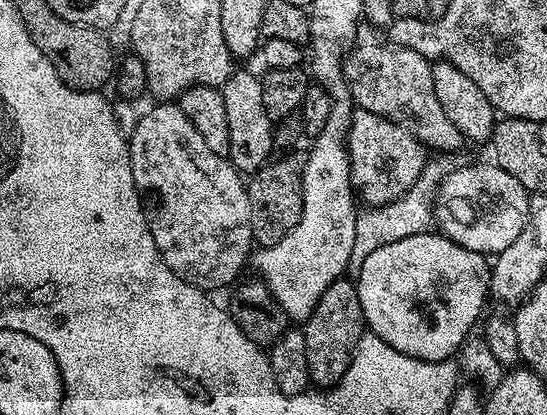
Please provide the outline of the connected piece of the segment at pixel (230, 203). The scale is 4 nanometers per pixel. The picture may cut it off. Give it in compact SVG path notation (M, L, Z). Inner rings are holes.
M160 101L155 105L157 107L150 108L137 121L128 139L134 185L144 204L144 216L150 225L154 245L158 253L162 253L166 265L174 269L176 276L194 284L201 291L212 293L215 287L231 288L241 278L240 270L244 263L246 267L254 251L245 176L236 170L228 158L213 153L206 146L202 133L194 129L190 117L182 113L179 105L172 101Z

